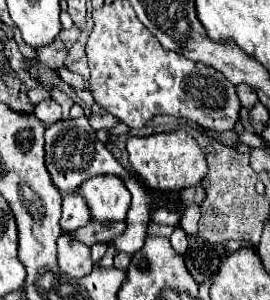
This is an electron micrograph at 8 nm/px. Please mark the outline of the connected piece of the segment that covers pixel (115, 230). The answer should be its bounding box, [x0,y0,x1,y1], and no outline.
[74,221,126,247]

